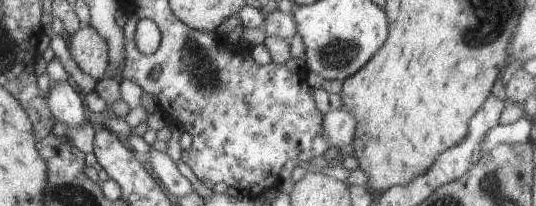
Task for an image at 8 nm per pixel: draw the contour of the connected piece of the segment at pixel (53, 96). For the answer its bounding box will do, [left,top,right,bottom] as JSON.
[47,81,89,132]

